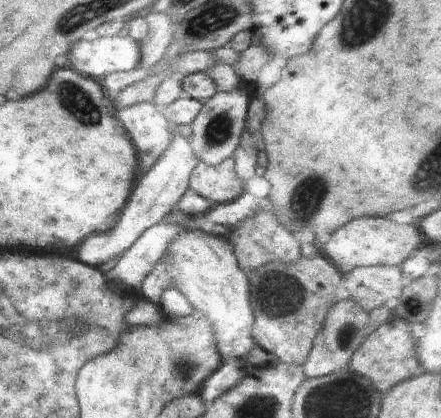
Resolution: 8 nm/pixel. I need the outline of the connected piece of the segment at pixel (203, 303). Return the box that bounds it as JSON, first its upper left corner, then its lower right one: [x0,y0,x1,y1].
[143,229,253,361]

